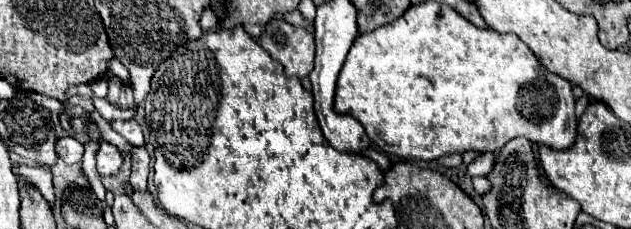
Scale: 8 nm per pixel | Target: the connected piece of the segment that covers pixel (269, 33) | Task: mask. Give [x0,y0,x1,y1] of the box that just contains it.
[259,19,315,77]

